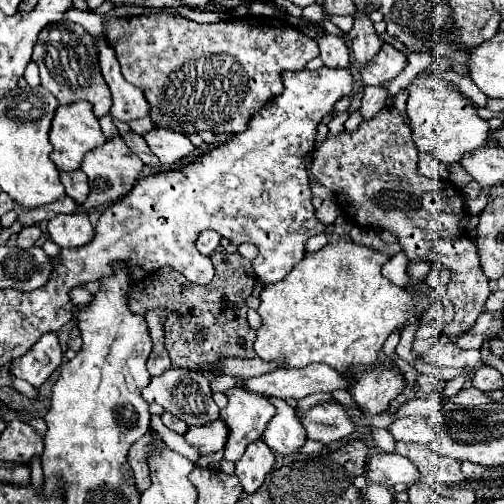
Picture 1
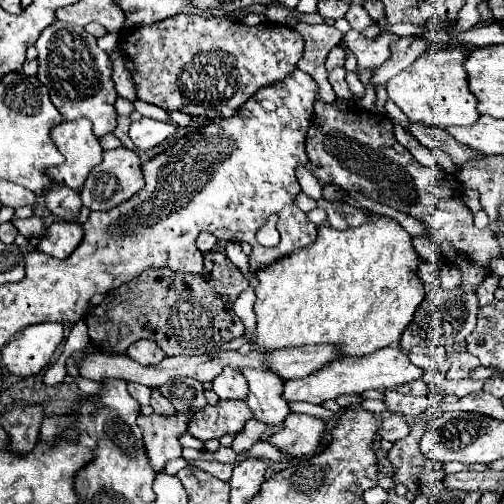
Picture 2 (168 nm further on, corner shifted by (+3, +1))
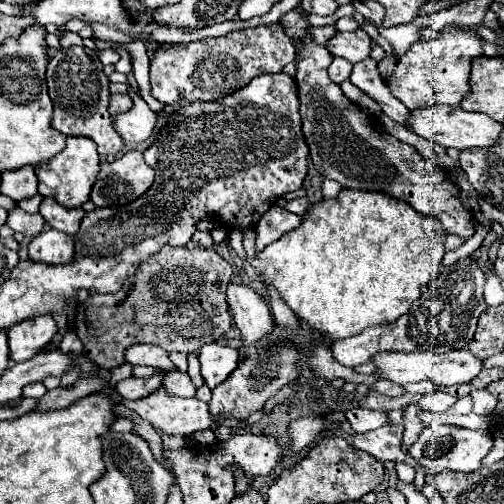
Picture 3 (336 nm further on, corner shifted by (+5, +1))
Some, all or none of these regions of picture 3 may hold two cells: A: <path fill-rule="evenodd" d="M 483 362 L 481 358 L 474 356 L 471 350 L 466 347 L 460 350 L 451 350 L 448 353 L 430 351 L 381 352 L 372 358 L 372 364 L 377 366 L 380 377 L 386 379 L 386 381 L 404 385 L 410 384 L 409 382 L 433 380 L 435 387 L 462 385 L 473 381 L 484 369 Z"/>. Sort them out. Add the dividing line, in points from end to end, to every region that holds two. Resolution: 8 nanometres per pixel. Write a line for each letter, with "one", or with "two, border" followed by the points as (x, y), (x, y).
A: one

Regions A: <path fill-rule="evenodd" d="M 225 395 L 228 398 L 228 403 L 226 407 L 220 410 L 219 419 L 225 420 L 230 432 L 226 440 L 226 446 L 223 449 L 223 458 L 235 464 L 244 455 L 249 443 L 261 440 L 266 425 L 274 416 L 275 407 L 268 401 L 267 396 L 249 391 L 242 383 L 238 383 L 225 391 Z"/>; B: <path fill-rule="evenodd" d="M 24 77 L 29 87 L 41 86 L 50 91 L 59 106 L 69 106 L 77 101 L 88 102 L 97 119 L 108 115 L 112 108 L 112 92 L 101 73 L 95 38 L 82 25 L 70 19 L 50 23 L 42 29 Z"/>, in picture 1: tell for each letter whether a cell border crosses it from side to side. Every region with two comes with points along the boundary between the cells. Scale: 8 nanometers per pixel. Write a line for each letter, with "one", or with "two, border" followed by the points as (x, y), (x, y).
A: one
B: two, border (31, 60), (35, 62), (38, 68), (38, 77), (41, 85)

